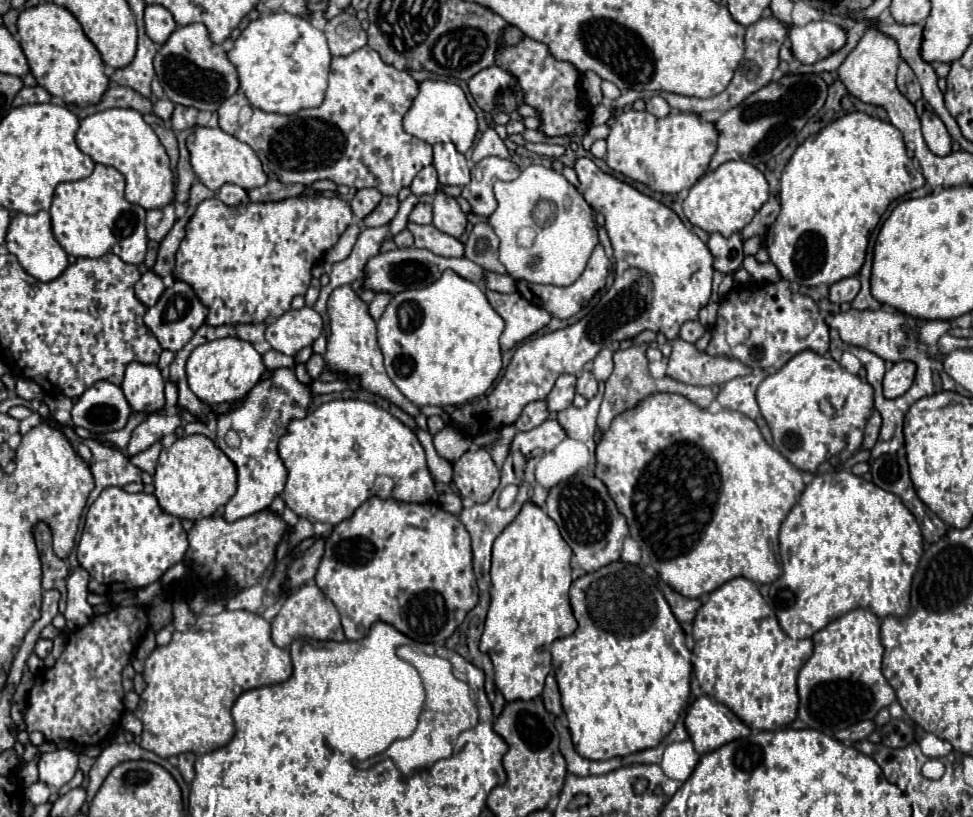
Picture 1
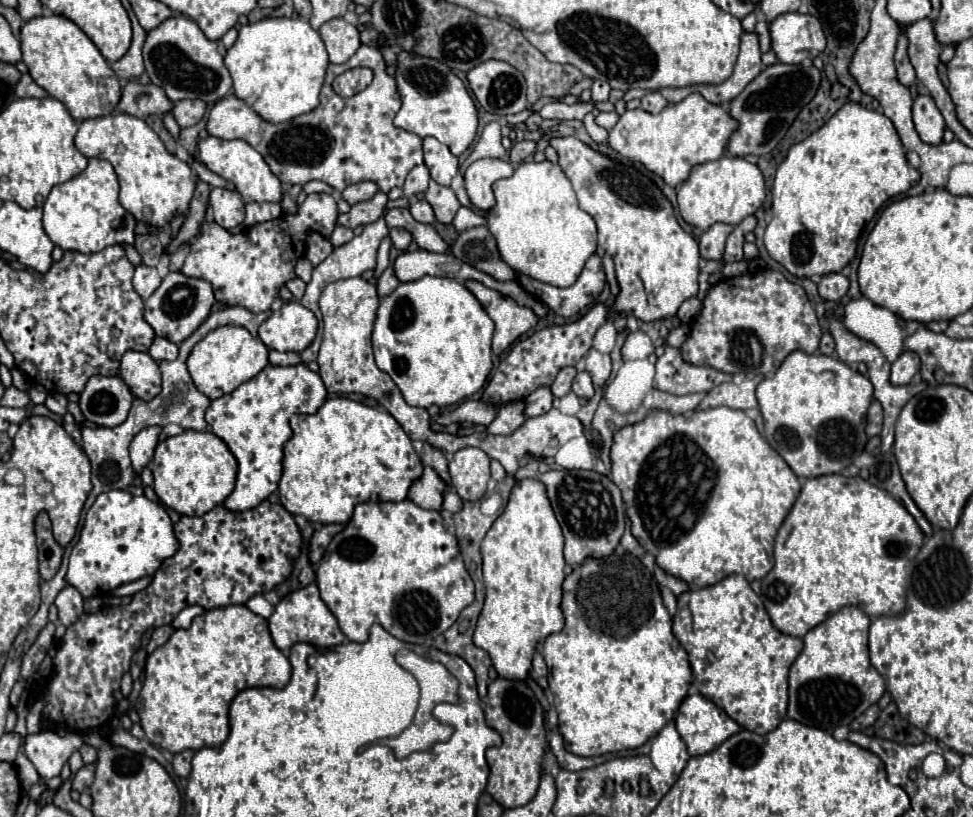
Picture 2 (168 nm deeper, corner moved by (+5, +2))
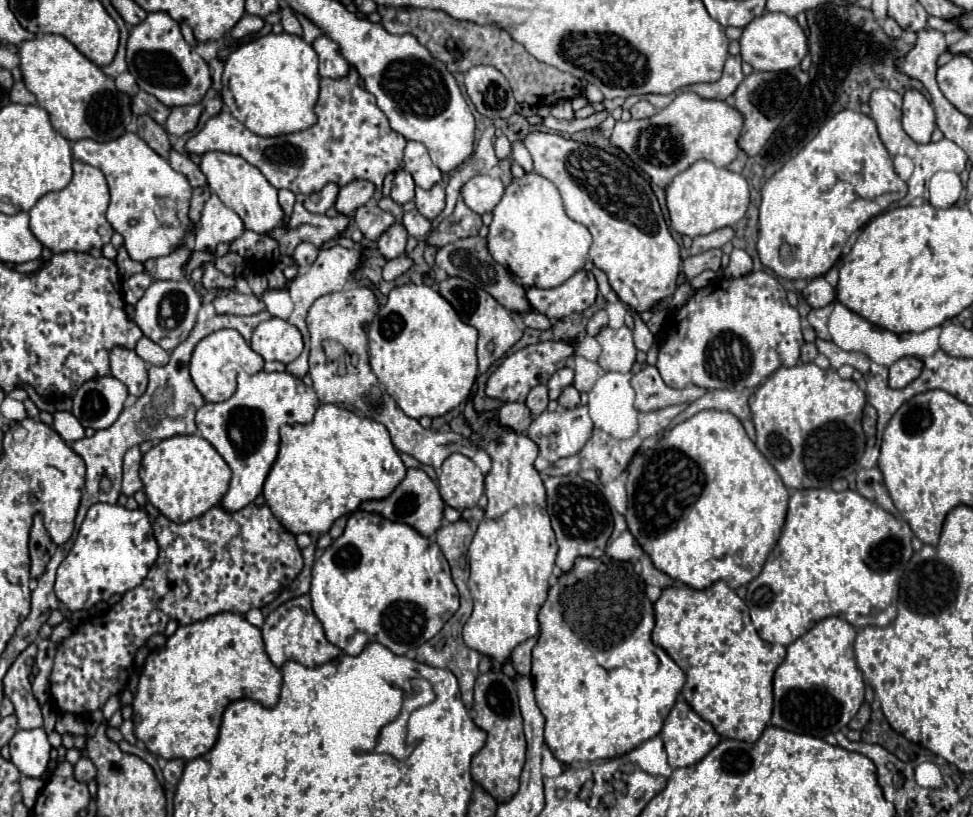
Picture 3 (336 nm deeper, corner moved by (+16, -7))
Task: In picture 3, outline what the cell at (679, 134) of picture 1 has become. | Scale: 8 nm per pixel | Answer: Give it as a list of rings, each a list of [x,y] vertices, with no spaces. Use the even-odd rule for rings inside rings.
[[[684,91],[652,117],[640,121],[618,121],[610,141],[624,149],[628,157],[652,177],[652,183],[666,187],[678,173],[686,171],[700,159],[708,159],[716,167],[728,167],[742,153],[738,147],[742,125],[742,113],[726,101],[708,101],[698,93]]]

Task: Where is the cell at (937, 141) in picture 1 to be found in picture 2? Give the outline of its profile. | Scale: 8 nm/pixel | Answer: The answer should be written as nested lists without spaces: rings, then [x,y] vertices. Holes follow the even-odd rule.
[[[917,96],[913,102],[913,122],[919,138],[925,144],[937,146],[943,142],[945,122],[941,112],[937,110],[931,96]]]

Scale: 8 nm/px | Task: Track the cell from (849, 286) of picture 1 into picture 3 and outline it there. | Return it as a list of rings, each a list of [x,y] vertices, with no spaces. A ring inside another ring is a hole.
[[[824,277],[808,281],[802,295],[810,307],[826,307],[828,303],[832,303],[836,299],[834,287]]]

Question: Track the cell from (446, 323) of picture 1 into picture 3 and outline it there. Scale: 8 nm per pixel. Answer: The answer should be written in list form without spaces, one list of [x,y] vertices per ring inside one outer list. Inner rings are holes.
[[[406,283],[390,291],[388,301],[368,327],[370,365],[408,417],[440,417],[468,399],[478,373],[476,337],[476,329],[460,321],[438,291]]]

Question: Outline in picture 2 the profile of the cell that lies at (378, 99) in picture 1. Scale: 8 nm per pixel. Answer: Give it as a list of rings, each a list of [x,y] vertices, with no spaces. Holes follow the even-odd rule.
[[[361,44],[345,64],[329,64],[327,78],[321,88],[321,104],[315,110],[289,122],[273,124],[259,118],[259,114],[255,114],[255,110],[243,100],[227,96],[211,108],[207,132],[223,140],[245,140],[263,156],[281,184],[303,186],[309,180],[321,180],[333,186],[337,192],[343,192],[343,188],[349,184],[371,180],[379,184],[381,192],[389,192],[395,186],[403,186],[409,170],[423,162],[423,140],[417,134],[393,126],[393,118],[399,108],[399,90],[395,78],[387,74],[381,52],[373,46]],[[357,66],[367,66],[373,70],[375,76],[371,86],[351,98],[335,94],[331,86],[333,80],[345,70]]]

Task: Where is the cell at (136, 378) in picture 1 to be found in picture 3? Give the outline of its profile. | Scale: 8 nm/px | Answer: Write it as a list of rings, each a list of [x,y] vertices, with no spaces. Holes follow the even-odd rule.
[[[114,347],[110,351],[110,367],[112,367],[112,375],[128,387],[130,395],[140,397],[146,391],[148,385],[146,363],[136,355],[134,349]]]

